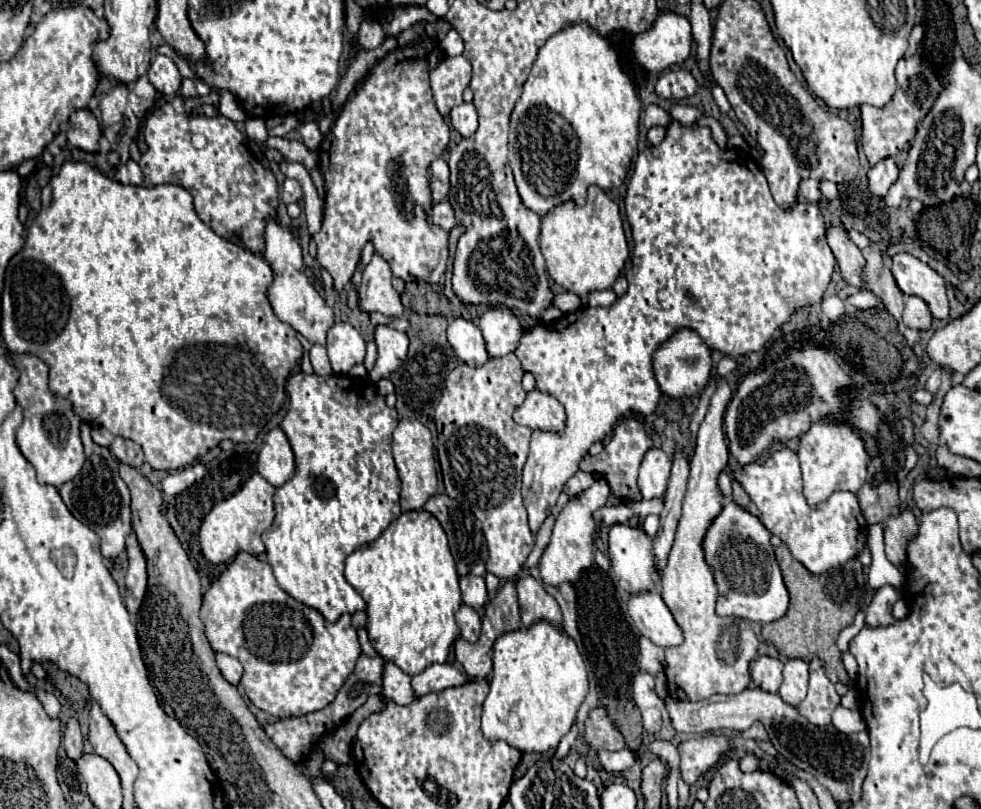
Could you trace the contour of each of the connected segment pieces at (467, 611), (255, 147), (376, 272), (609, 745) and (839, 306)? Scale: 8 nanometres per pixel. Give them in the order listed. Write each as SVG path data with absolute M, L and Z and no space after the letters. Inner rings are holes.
M461 605L461 609L455 613L455 619L461 629L461 637L467 639L469 643L475 643L481 635L481 619L477 611L469 605Z
M269 137L263 147L257 143L251 144L251 149L257 156L260 156L262 150L267 148L274 148L277 151L281 151L281 155L287 161L299 161L299 163L303 163L311 171L311 177L315 181L319 197L325 195L325 191L323 191L323 177L321 177L321 173L317 169L317 155L311 153L311 151L307 151L307 147L301 141L287 141L283 137Z
M373 253L359 287L359 309L363 313L383 313L393 319L403 317L399 293L391 287L391 271L383 257Z
M597 707L589 713L587 721L585 721L585 741L591 745L591 753L589 759L595 765L595 757L593 751L597 749L609 749L609 751L619 751L625 747L623 735L619 733L619 729L611 723L611 719L607 717L603 707Z
M827 297L821 301L821 311L823 311L823 321L831 325L845 313L845 303L839 297Z

